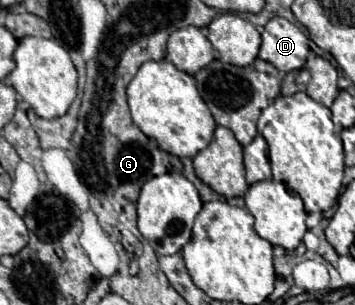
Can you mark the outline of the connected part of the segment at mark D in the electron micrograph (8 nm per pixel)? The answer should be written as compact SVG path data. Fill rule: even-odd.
M272 17L262 33L262 45L258 57L272 63L282 73L300 69L308 57L308 37L294 23Z

